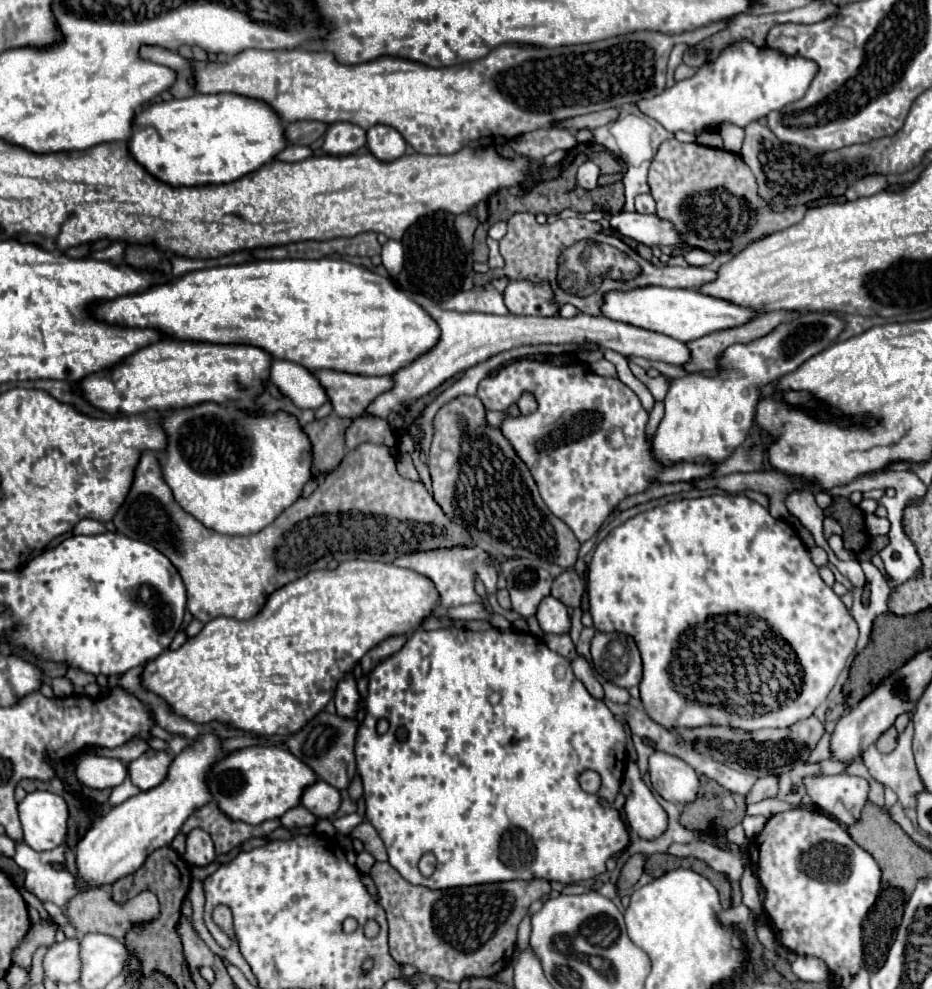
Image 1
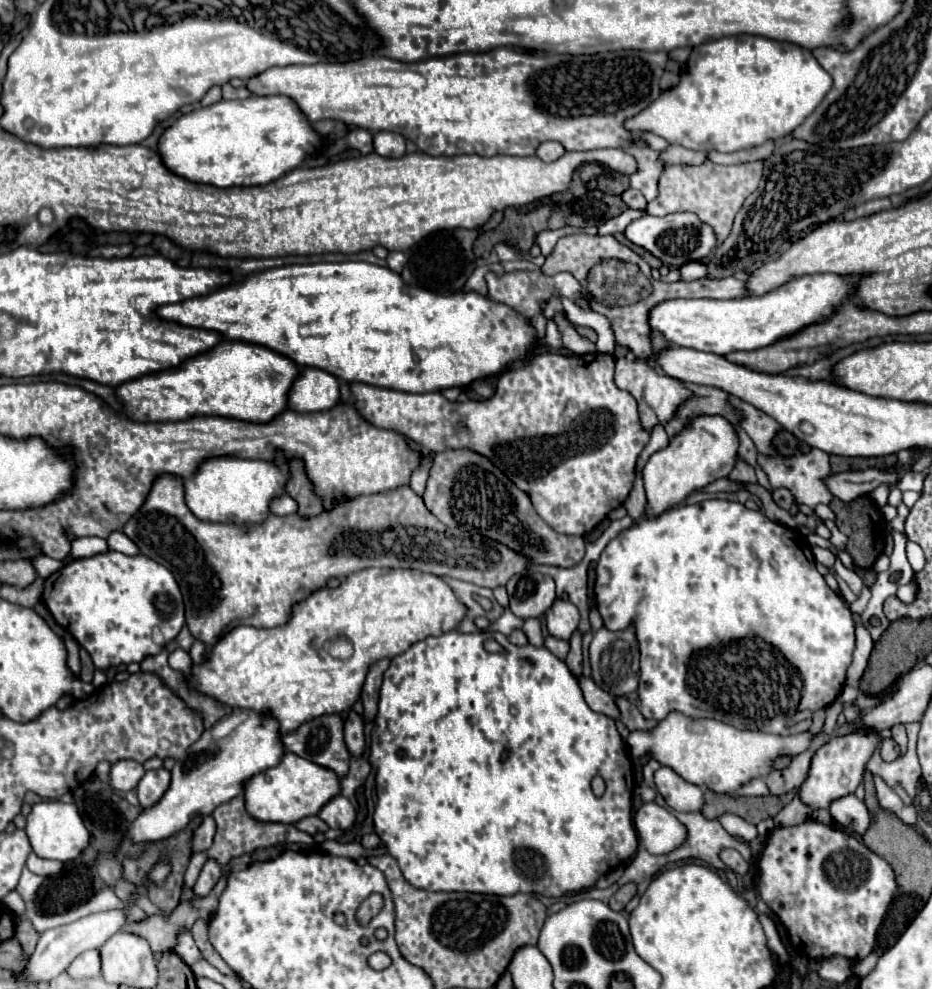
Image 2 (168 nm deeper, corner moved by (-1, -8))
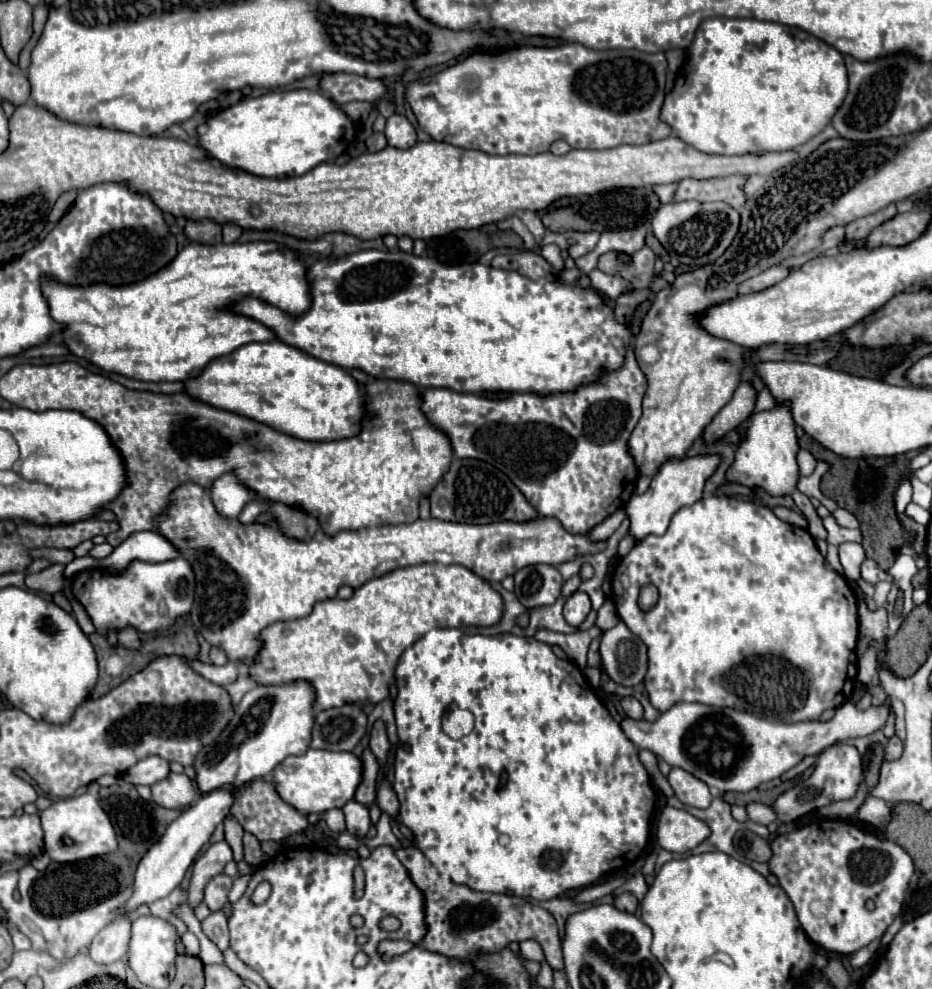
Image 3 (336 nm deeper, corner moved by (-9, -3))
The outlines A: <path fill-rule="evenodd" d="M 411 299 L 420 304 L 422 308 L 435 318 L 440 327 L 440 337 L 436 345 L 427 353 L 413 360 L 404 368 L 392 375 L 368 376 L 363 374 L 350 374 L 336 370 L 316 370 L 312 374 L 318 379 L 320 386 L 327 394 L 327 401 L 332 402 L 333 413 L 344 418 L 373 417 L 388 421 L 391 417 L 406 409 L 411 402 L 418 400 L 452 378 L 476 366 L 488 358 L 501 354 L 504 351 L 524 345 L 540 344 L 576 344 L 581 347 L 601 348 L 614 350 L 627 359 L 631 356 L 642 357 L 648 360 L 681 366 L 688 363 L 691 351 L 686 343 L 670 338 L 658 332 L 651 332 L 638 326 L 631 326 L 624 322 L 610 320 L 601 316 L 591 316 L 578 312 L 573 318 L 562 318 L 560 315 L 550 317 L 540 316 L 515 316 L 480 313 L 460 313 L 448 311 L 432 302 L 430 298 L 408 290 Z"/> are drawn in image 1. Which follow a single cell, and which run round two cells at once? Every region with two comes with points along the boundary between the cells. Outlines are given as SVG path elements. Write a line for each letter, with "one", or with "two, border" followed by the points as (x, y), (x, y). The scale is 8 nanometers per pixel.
A: two, border (391, 375), (393, 383), (391, 387), (382, 392), (366, 408), (366, 415)

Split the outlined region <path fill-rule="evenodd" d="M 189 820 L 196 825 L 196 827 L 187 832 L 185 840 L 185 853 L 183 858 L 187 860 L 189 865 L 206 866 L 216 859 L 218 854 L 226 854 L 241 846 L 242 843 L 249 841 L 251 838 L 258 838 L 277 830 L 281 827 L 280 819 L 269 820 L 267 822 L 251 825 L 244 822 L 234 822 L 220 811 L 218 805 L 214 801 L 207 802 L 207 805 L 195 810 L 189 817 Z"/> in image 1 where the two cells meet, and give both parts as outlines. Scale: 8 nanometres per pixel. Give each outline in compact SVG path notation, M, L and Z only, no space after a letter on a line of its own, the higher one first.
M209 801L207 805L196 809L189 820L210 834L217 855L226 854L251 838L263 837L281 827L280 819L257 825L234 822L220 811L214 801Z
M197 826L187 832L183 858L189 865L206 866L216 859L217 853L208 832Z

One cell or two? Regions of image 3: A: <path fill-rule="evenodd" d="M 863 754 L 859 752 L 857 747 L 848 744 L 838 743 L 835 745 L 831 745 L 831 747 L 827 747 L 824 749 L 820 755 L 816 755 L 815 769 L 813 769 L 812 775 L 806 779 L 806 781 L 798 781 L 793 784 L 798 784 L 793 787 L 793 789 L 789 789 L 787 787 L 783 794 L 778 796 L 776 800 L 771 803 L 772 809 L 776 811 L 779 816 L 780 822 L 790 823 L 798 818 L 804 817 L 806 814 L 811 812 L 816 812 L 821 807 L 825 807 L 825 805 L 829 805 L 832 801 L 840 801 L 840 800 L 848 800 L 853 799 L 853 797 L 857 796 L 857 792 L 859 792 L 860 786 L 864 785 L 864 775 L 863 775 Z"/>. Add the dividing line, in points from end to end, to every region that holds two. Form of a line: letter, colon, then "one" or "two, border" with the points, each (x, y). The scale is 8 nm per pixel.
A: one

